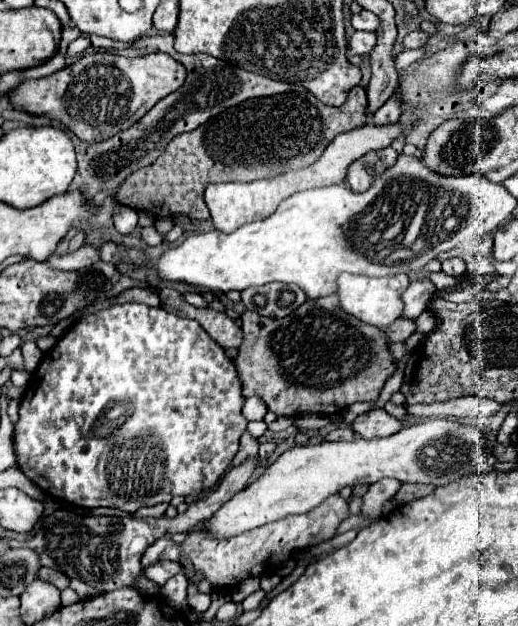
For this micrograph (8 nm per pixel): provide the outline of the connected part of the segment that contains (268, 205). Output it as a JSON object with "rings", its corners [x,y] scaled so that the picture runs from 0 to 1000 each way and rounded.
{"rings":[[[708,192],[708,198],[701,204],[678,208],[670,214],[654,214],[643,224],[643,230],[631,233],[631,240],[620,246],[620,252],[608,262],[593,265],[593,268],[562,272],[562,275],[531,281],[531,284],[512,284],[512,288],[492,288],[492,291],[473,291],[473,294],[469,291],[431,291],[431,294],[400,297],[396,326],[400,326],[403,339],[407,339],[415,364],[442,374],[442,371],[458,367],[469,358],[481,358],[481,355],[508,351],[508,348],[523,345],[523,339],[531,339],[539,323],[546,316],[569,310],[569,307],[662,291],[666,281],[670,281],[670,265],[681,256],[697,252],[701,246],[708,246],[716,240],[736,240],[736,236],[751,233],[770,217],[770,211],[774,211],[770,198],[759,198],[755,204],[724,204],[724,198],[716,192]]]}

